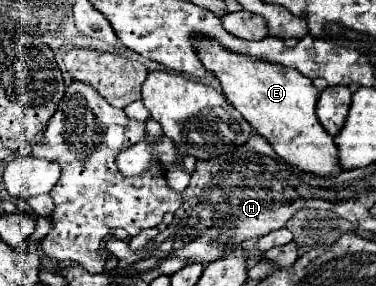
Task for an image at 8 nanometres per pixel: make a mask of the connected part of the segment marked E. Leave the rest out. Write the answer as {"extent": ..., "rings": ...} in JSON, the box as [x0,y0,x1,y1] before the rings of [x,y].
{"extent":[198,40,344,178],"rings":[[[208,40],[198,44],[198,56],[206,70],[216,74],[230,104],[260,136],[264,136],[272,144],[274,152],[280,158],[314,176],[332,178],[344,172],[338,162],[338,146],[334,144],[334,138],[324,132],[316,116],[318,90],[314,88],[310,78],[294,72],[292,68],[274,68],[274,64],[262,64],[262,60],[234,56],[234,52],[226,52],[224,48],[218,48],[218,44],[210,44]]]}

